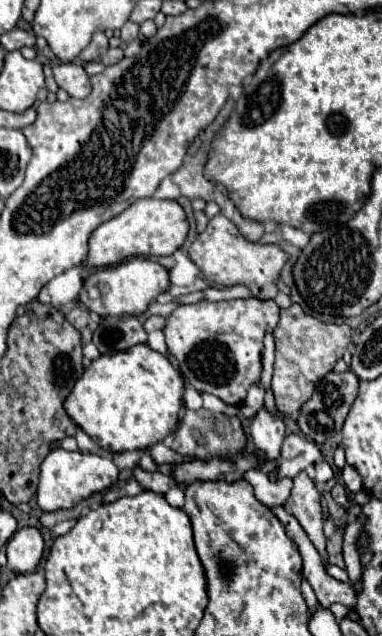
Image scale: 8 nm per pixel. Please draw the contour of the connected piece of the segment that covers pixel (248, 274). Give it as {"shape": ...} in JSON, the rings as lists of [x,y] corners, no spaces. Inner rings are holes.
{"shape":[[[219,213],[209,221],[207,229],[197,235],[193,245],[189,247],[189,257],[203,271],[203,275],[213,283],[223,287],[245,285],[253,297],[273,299],[279,293],[277,281],[281,277],[283,265],[289,259],[289,253],[285,253],[275,243],[263,245],[263,243],[251,243],[243,239],[239,229],[225,215]]]}

